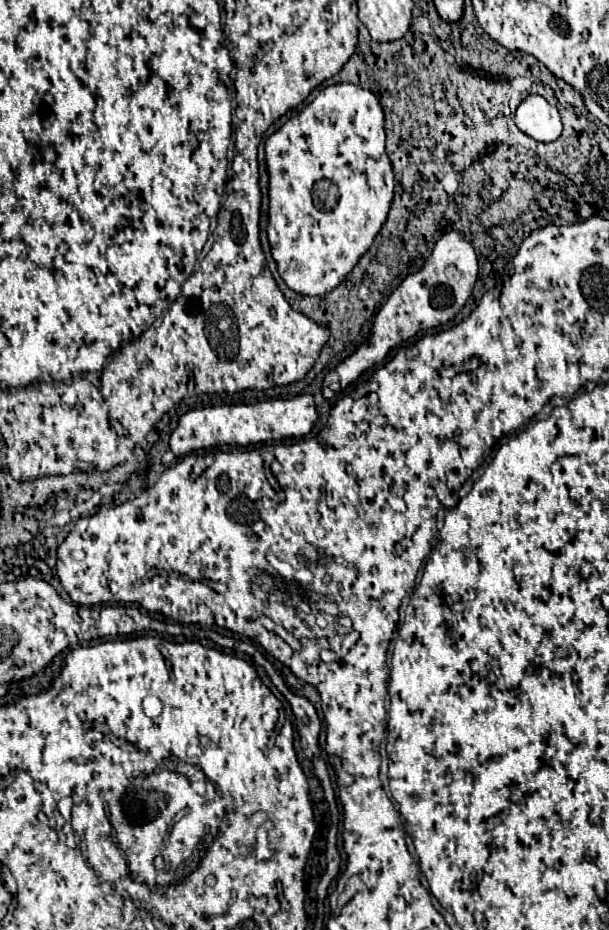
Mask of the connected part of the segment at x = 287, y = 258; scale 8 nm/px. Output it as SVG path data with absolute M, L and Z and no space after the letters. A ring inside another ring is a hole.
M336 83L322 89L310 105L268 137L266 167L270 209L266 233L278 273L290 291L302 295L324 295L332 291L372 245L388 217L394 197L394 173L384 149L384 139L384 113L376 95L352 83Z

